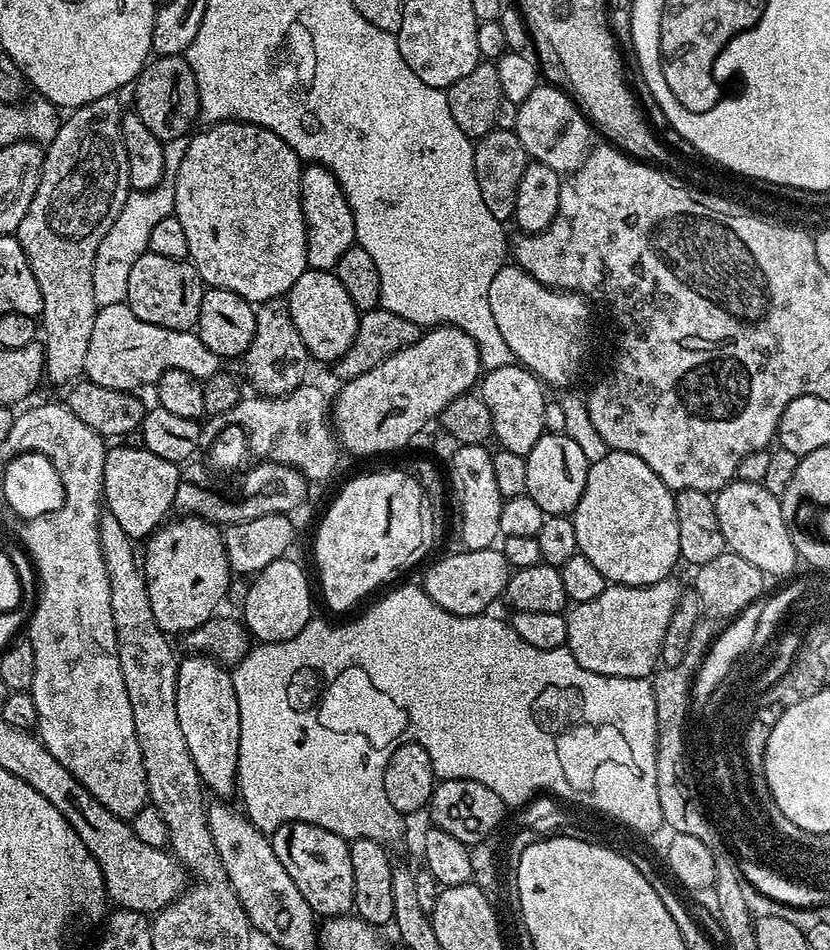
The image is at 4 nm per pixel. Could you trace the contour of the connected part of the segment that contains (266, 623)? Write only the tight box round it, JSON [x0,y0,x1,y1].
[242,558,314,644]

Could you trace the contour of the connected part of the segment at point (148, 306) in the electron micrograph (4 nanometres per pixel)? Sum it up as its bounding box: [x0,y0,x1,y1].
[126,251,205,332]

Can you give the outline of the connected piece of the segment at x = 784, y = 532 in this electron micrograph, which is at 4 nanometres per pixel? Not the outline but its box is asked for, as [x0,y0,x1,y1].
[715,480,798,577]

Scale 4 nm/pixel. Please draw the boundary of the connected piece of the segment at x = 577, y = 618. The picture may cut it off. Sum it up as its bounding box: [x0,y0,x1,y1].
[567,578,682,680]

